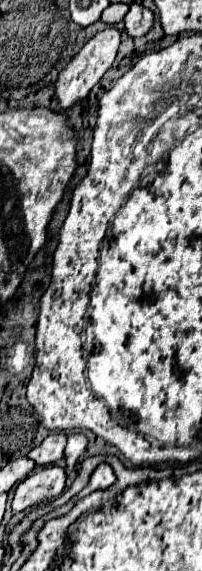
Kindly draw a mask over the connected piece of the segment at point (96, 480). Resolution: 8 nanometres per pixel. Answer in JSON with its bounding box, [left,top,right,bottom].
[82,463,116,497]

